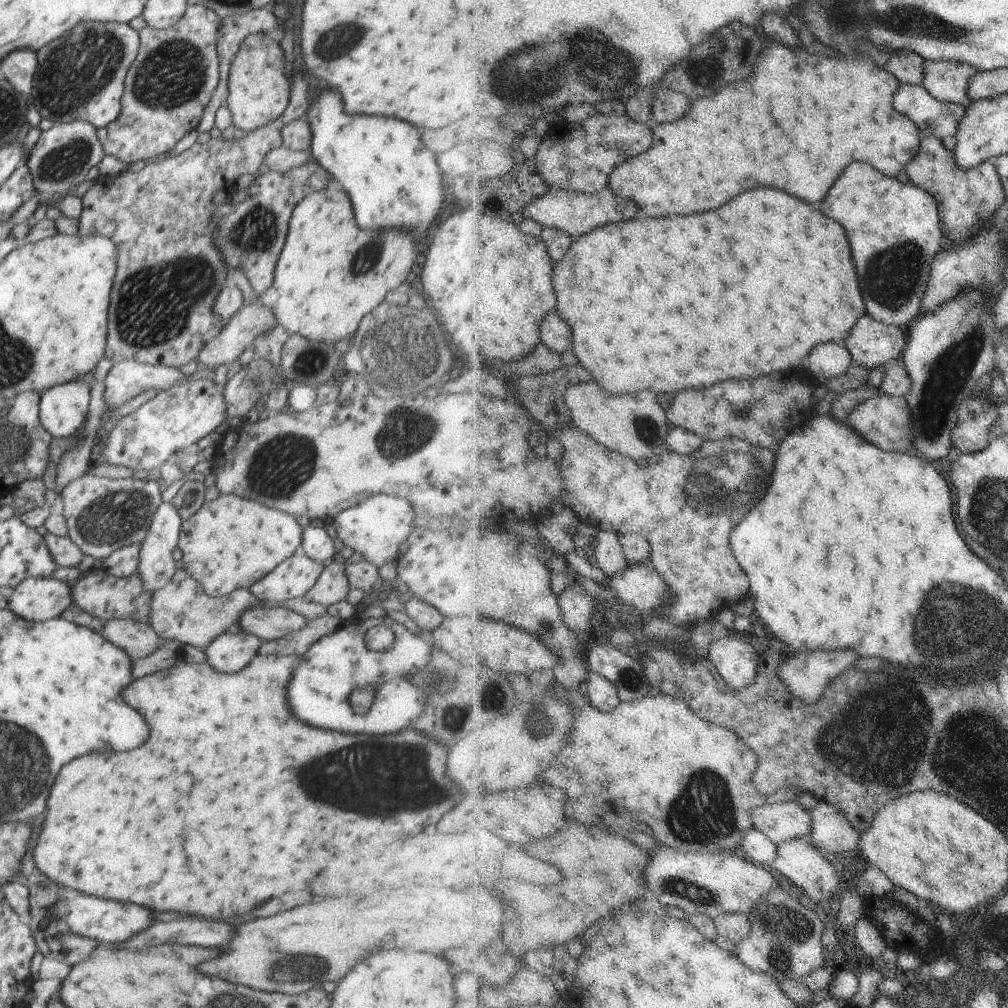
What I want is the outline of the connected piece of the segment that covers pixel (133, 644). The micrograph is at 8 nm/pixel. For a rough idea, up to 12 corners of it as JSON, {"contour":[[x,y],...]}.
{"contour":[[105,622],[104,640],[132,661],[150,656],[162,643],[150,623]]}

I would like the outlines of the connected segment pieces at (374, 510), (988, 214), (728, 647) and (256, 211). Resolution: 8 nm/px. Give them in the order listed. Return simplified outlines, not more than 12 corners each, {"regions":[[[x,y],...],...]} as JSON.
{"regions":[[[368,496],[332,519],[338,538],[399,596],[399,547],[414,510]],[[934,136],[906,171],[966,244],[1004,204],[993,160],[969,171]],[[732,635],[712,643],[709,656],[728,684],[756,684],[761,655]],[[310,160],[259,172],[214,232],[227,268],[261,295],[294,206],[326,190]]]}

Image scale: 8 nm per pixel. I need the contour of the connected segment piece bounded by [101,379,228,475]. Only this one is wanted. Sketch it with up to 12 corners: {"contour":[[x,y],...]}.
{"contour":[[194,379],[117,418],[101,462],[145,475],[226,422]]}

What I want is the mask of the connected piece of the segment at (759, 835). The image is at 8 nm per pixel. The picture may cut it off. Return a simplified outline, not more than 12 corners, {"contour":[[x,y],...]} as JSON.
{"contour":[[754,828],[737,852],[768,866],[778,858],[780,844]]}

